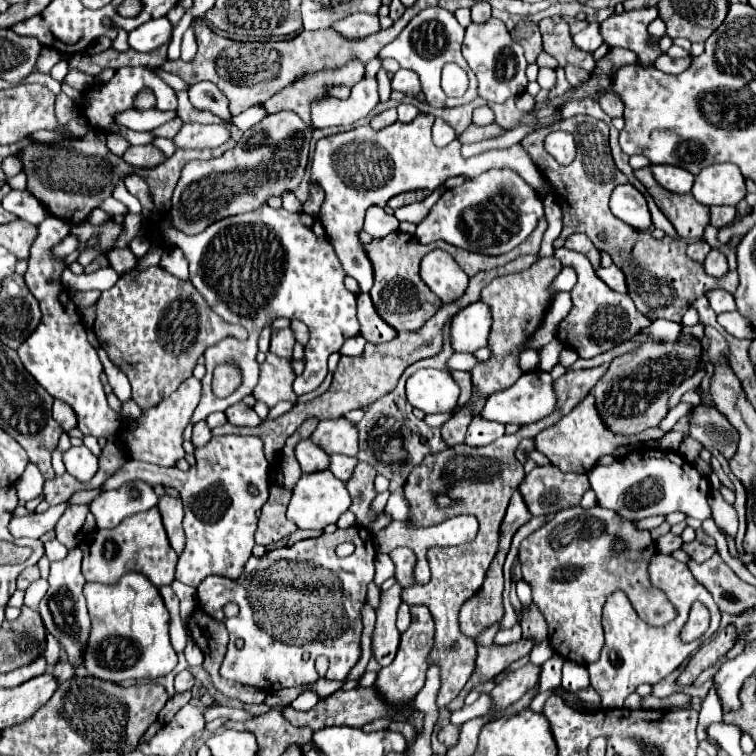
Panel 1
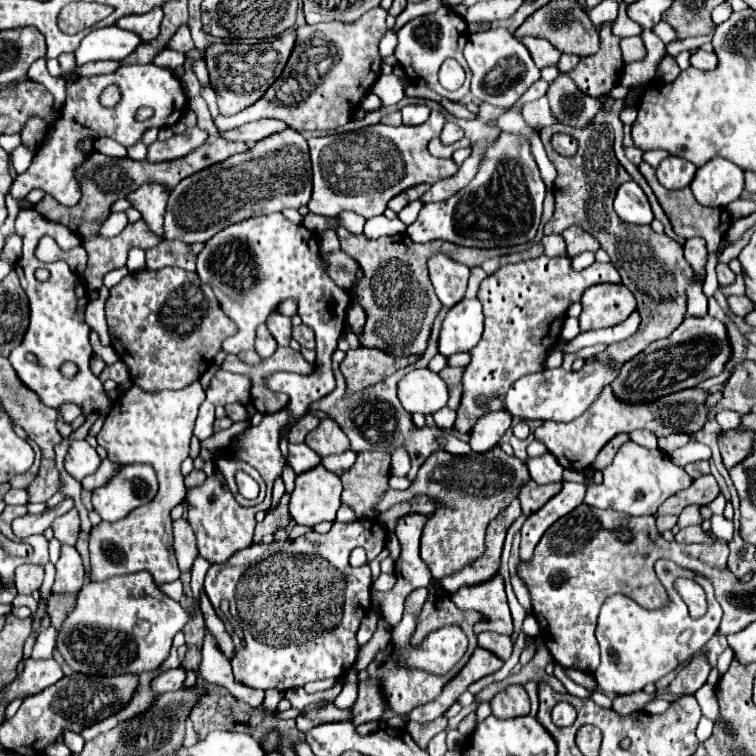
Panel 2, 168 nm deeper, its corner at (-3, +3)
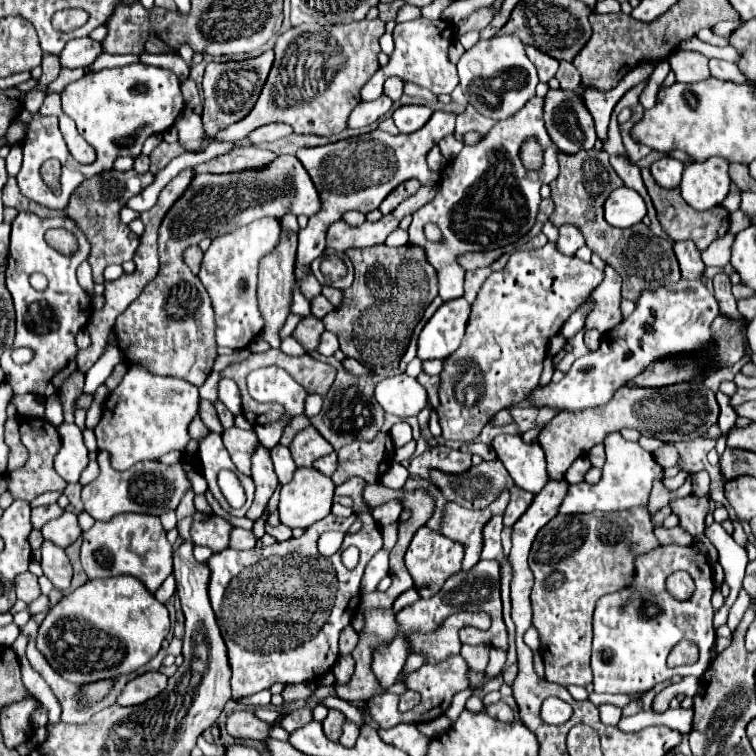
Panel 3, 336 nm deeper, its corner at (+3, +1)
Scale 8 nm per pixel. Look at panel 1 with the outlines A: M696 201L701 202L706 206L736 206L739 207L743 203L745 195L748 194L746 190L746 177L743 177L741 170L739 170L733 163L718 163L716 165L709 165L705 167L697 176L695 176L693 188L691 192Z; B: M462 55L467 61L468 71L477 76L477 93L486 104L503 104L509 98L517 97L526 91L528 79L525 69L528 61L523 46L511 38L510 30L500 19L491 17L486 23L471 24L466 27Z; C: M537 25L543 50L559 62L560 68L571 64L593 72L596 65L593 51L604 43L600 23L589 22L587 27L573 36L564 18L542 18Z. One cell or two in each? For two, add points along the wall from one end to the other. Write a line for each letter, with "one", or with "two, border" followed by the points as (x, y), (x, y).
A: one
B: one
C: two, border (572, 36), (573, 43), (579, 49), (592, 52)

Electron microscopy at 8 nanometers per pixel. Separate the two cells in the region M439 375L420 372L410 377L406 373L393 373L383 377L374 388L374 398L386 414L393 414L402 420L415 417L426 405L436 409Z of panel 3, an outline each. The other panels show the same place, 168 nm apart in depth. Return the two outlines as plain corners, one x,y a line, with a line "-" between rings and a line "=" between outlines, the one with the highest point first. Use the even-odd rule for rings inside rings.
422,371
418,376
415,376
415,380
418,380
419,384
421,384
421,386
426,390
428,405
432,406
433,410
436,409
436,407
439,406
439,375
428,375
=
406,373
383,377
374,388
374,398
385,415
393,414
402,420
417,416
428,405
424,387

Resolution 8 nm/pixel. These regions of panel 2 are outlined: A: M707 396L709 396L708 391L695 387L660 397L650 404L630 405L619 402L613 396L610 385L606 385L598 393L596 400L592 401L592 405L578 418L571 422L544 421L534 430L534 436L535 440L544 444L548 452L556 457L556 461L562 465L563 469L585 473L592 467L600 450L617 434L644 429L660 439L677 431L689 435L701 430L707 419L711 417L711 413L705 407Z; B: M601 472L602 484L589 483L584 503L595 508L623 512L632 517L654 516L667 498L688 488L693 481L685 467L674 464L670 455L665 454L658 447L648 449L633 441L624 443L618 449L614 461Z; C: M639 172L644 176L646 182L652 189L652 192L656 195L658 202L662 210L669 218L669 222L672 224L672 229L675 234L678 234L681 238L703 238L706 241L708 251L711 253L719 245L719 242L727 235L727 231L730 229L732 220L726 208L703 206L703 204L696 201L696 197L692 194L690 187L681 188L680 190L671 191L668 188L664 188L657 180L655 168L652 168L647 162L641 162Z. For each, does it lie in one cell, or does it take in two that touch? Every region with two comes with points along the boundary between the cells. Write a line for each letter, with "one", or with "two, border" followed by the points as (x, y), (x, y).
A: one
B: one
C: one

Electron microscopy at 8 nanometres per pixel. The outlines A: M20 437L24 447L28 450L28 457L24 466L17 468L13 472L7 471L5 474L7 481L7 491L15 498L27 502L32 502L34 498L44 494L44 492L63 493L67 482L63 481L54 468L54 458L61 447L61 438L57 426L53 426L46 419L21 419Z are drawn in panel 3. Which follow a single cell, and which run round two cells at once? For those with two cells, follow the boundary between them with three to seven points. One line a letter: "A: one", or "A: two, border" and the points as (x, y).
A: one

